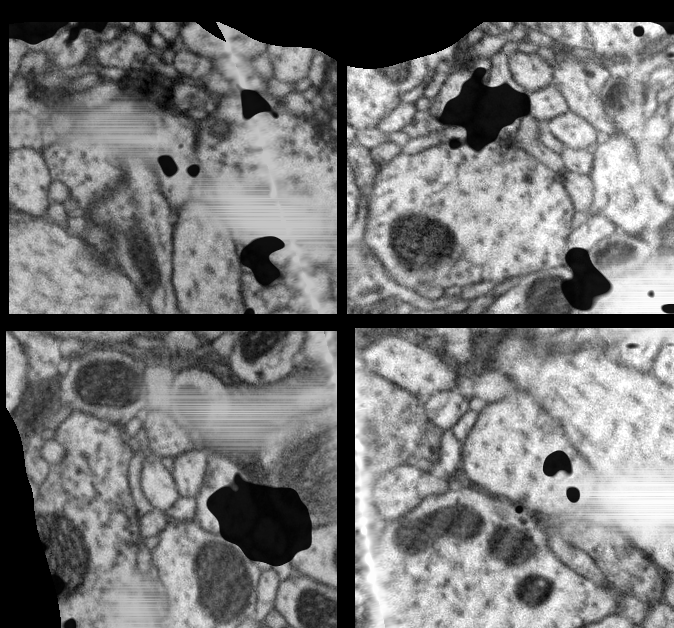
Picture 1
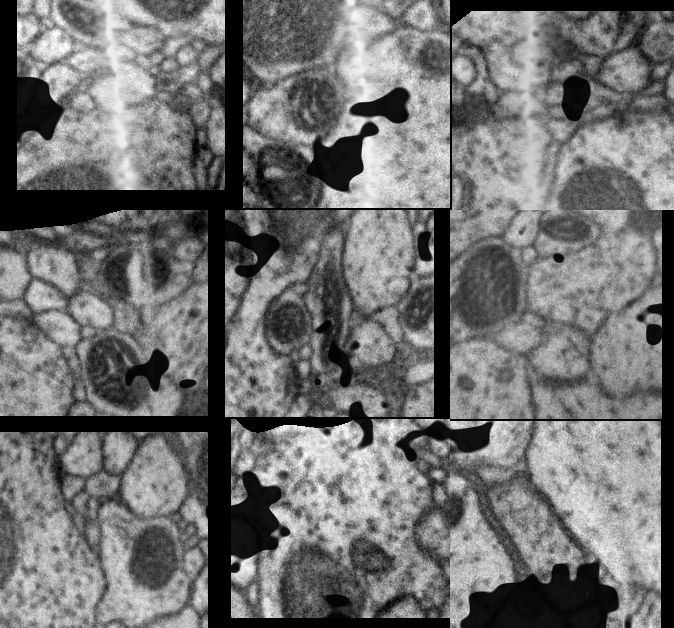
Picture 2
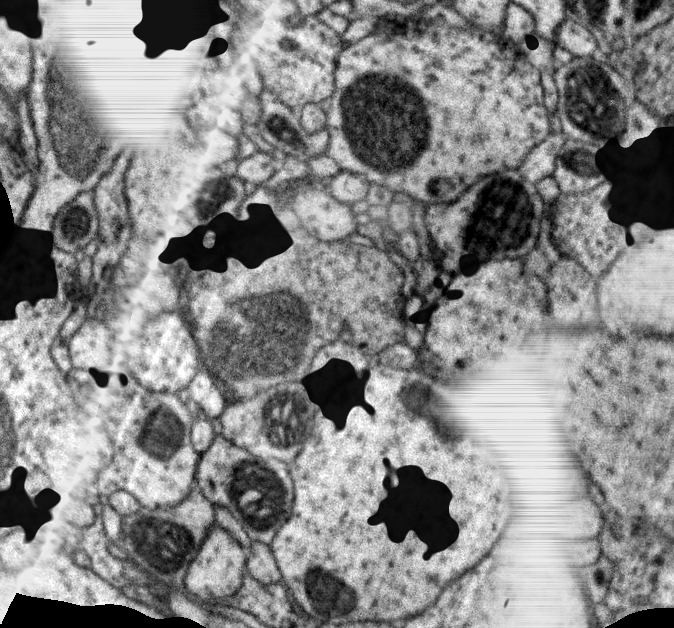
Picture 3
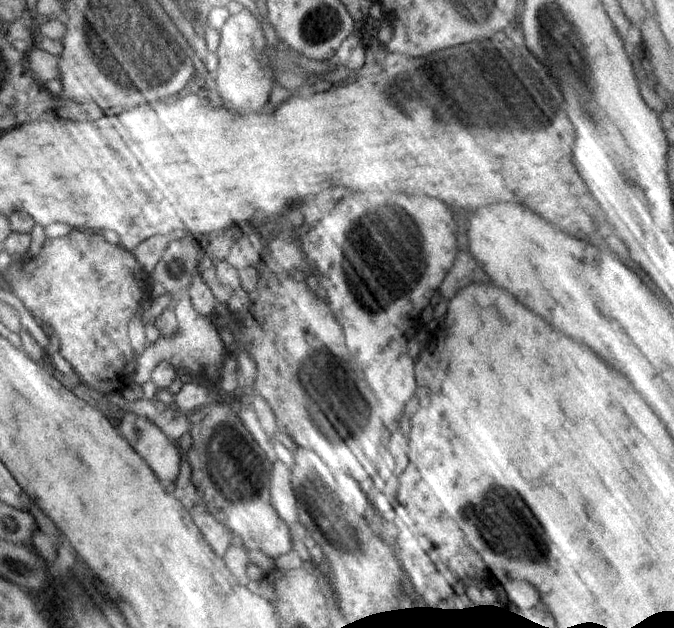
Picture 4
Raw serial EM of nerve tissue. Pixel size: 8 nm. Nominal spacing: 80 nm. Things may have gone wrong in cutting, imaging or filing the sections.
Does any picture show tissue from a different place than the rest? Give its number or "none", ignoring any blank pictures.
4

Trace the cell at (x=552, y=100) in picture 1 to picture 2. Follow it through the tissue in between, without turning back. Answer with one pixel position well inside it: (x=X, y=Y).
(x=40, y=297)

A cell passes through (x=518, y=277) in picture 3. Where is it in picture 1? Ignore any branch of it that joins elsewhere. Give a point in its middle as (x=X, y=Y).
(x=515, y=452)

